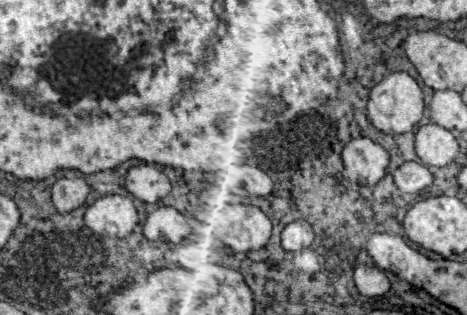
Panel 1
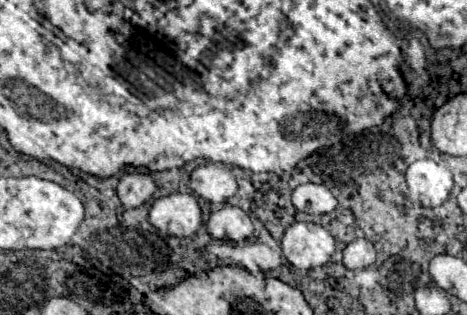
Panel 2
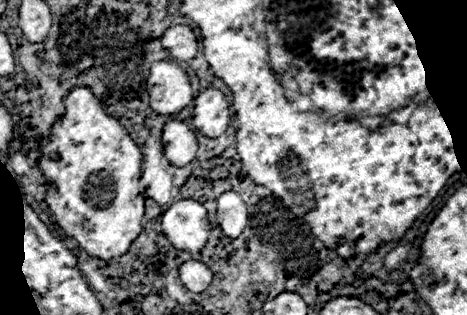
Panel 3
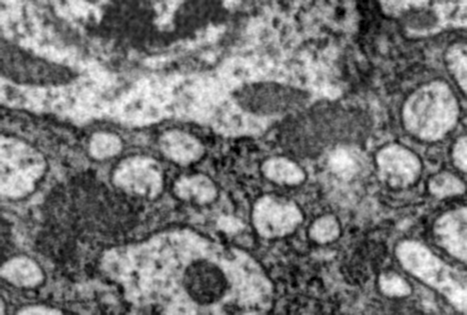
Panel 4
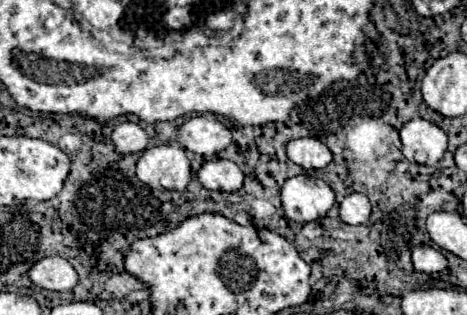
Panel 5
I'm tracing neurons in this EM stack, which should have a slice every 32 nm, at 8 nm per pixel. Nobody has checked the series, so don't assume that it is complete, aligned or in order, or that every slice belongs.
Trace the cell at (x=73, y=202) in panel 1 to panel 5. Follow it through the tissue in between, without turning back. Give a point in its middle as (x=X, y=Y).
(x=129, y=138)

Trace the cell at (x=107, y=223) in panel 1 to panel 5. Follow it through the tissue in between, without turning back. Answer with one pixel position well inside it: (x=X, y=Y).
(x=168, y=168)

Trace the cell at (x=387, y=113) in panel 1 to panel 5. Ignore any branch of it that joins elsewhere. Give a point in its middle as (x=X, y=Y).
(x=452, y=86)

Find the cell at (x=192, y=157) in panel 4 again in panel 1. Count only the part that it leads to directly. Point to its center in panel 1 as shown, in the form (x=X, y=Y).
(x=147, y=183)

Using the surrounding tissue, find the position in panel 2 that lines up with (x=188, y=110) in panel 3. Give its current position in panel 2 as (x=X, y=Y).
(x=202, y=202)

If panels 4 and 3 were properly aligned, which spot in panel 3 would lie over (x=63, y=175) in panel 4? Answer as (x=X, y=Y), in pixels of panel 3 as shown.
(x=139, y=15)

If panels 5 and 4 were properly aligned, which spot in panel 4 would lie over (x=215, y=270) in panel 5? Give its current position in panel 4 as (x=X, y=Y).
(x=181, y=280)

